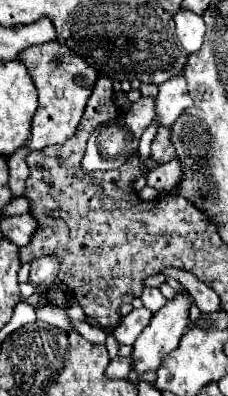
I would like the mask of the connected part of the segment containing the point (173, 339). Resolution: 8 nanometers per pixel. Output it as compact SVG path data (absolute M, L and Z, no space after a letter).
M178 294L172 302L160 308L148 328L140 334L132 348L132 372L136 376L144 372L154 372L160 368L160 362L178 346L188 324L190 294Z

